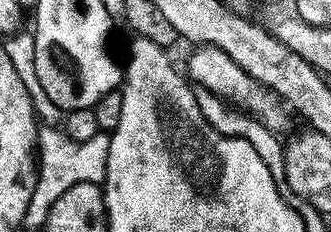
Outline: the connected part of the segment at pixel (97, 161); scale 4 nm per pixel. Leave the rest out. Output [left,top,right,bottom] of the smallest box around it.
[32,125,108,212]

